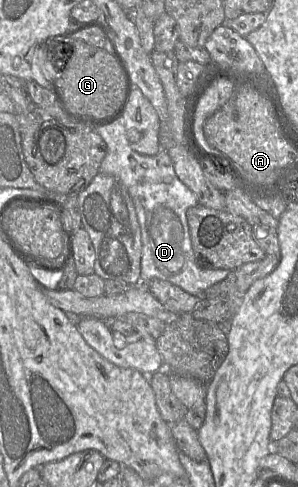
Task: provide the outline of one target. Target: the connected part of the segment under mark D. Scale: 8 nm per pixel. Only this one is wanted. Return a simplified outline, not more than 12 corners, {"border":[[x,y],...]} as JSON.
{"border":[[123,117],[95,129],[99,171],[135,206],[141,283],[192,295],[230,270],[195,259],[186,212],[199,202],[167,151],[133,150]]}

